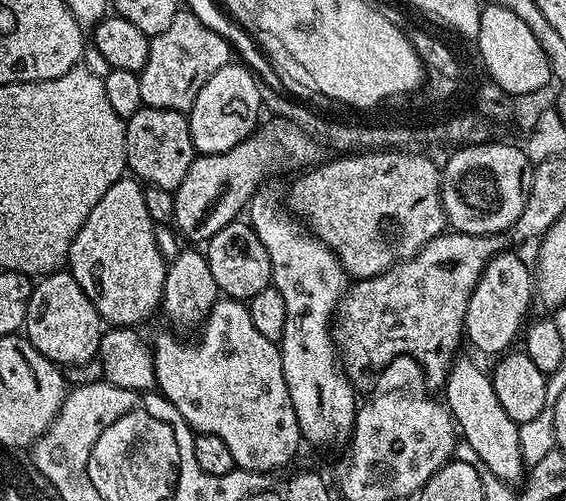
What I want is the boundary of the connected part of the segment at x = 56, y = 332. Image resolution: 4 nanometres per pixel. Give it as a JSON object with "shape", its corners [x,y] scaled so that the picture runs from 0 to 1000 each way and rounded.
{"shape":[[[83,545],[60,567],[48,605],[41,669],[58,687],[62,701],[90,717],[95,729],[113,733],[154,725],[170,713],[180,663],[182,643],[171,627],[171,611],[154,597],[147,573],[140,573],[127,545]]]}

